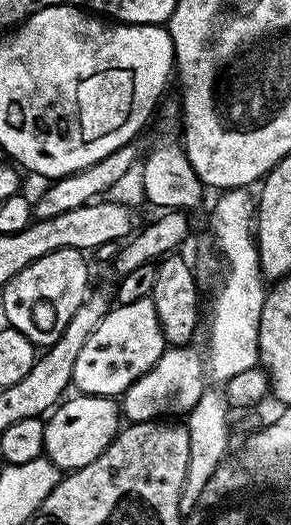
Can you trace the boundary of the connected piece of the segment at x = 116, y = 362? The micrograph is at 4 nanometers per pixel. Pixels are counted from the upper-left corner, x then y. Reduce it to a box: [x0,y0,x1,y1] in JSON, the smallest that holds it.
[71,297,164,396]

